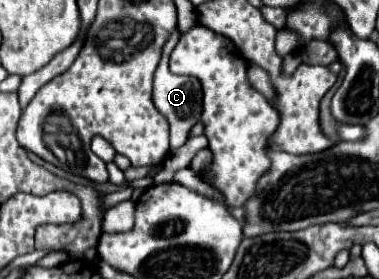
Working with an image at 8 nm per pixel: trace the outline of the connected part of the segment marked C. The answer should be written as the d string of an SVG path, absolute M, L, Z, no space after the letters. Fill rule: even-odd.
M176 27L174 33L168 37L168 43L164 45L160 65L158 65L156 73L154 73L154 89L152 89L152 99L154 99L156 109L170 123L170 149L178 149L178 147L182 147L186 143L188 131L198 123L200 113L202 113L202 87L200 87L200 81L196 77L180 77L180 75L174 75L168 69L168 57L172 53L172 49L176 47L178 39L180 39L180 31Z

